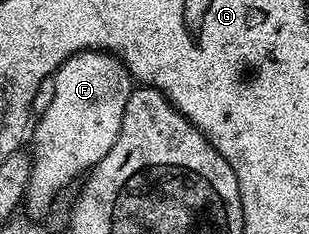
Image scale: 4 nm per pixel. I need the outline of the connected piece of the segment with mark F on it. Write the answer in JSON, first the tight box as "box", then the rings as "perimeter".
{"box":[25,49,133,213],"perimeter":[[[89,49],[82,55],[70,57],[53,74],[54,81],[55,90],[51,93],[51,102],[44,107],[39,122],[37,117],[29,133],[31,178],[27,185],[25,207],[33,213],[45,212],[59,189],[65,188],[74,177],[82,178],[84,174],[94,169],[97,163],[101,163],[105,155],[109,155],[109,147],[117,143],[117,135],[121,131],[121,119],[125,119],[125,103],[129,103],[129,95],[133,88],[131,72],[123,66],[118,57],[113,56],[112,53],[104,53],[102,49]]]}

